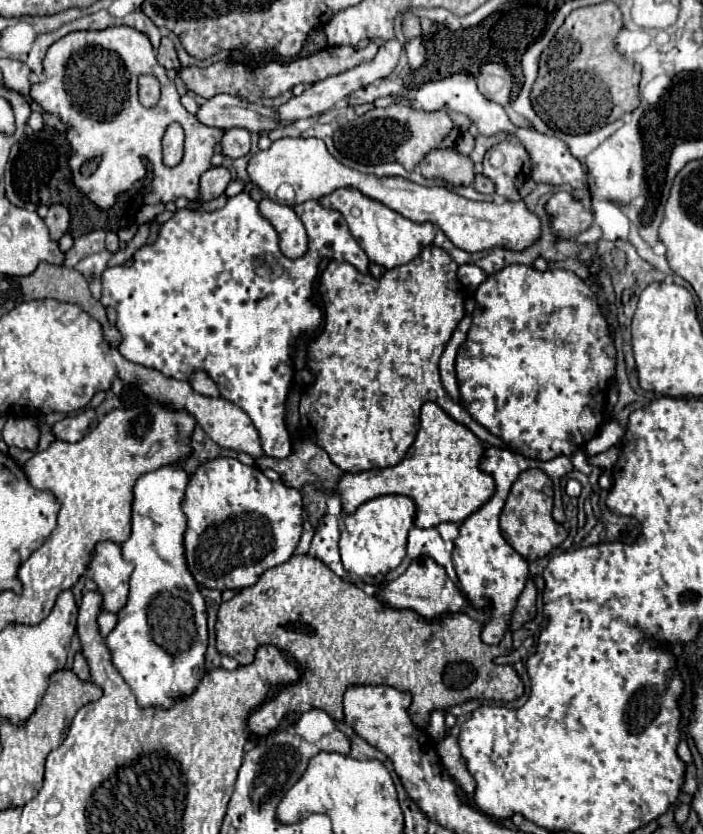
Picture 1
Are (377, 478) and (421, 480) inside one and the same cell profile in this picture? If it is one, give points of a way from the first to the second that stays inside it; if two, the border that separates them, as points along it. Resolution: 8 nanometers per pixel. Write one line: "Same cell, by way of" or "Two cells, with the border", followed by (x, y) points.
Same cell, by way of (383, 488)

